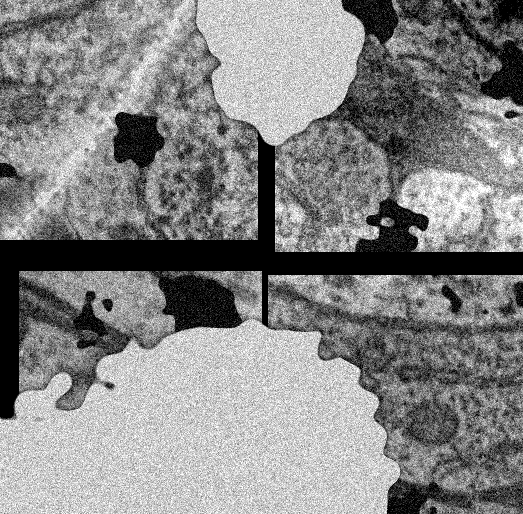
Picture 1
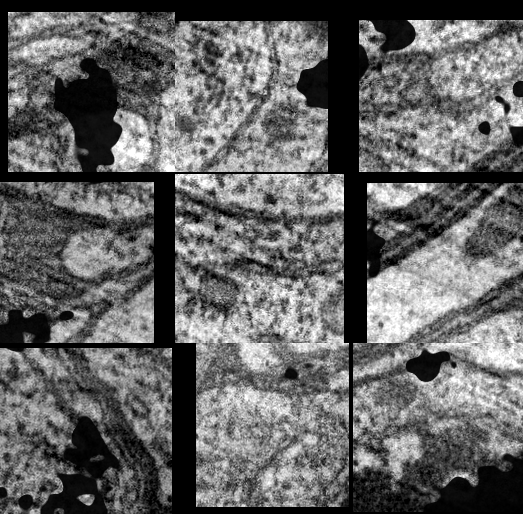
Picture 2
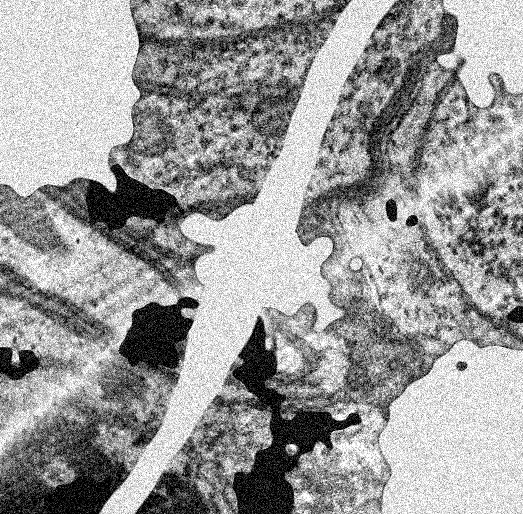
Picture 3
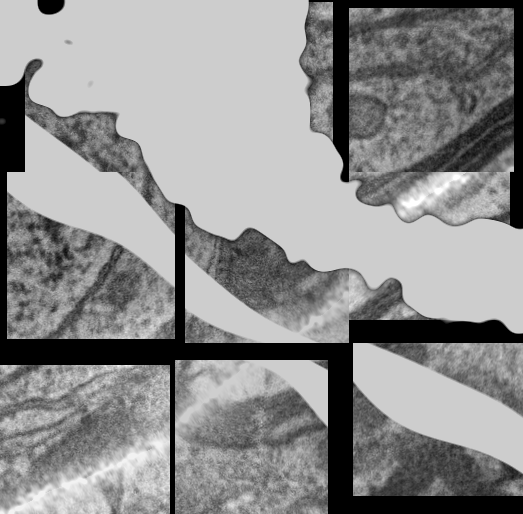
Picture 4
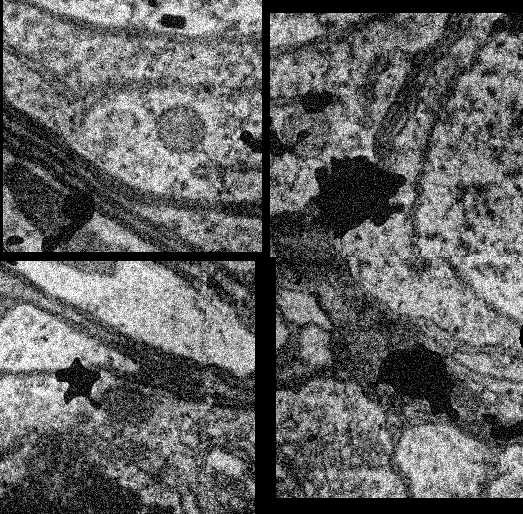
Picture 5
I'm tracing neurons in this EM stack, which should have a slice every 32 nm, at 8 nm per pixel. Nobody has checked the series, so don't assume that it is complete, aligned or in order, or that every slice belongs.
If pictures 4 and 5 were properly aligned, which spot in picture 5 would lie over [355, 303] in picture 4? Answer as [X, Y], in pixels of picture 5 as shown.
[143, 335]

